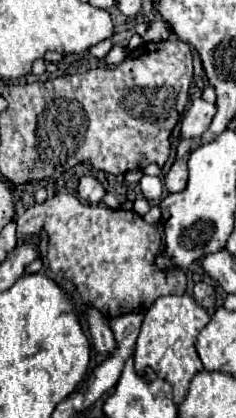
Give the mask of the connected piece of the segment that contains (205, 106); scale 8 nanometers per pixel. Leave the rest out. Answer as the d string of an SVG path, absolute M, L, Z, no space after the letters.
M204 99L192 101L190 109L184 113L184 119L182 119L182 137L202 135L208 129L214 117L214 111L216 111L214 103L208 103Z

